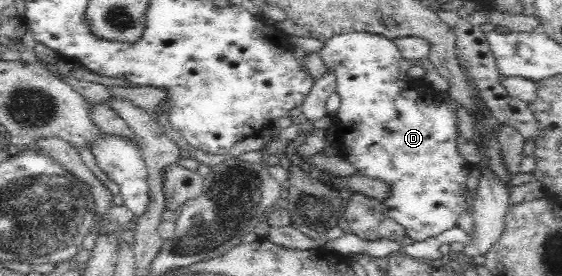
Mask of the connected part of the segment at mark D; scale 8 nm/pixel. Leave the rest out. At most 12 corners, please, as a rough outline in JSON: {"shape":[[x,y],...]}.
{"shape":[[360,31],[317,53],[335,152],[425,241],[456,227],[472,165],[458,104]]}

